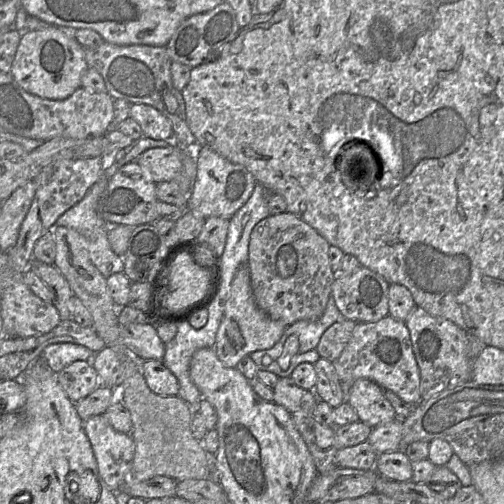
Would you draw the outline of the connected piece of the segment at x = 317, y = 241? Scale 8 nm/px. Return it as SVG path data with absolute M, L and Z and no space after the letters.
M285 211L259 221L250 235L247 261L257 306L271 319L282 321L287 326L299 320L318 320L325 311L336 277L329 262L329 247L329 243L314 228L292 213Z

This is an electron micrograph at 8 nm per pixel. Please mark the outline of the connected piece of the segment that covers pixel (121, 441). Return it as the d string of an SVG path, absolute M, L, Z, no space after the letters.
M103 414L88 418L83 425L100 477L112 492L121 490L129 477L135 453L133 438L117 432Z

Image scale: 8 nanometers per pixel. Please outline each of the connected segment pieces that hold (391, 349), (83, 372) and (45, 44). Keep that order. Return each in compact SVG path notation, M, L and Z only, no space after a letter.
M390 315L377 322L356 323L351 339L333 364L344 393L344 401L347 401L353 383L360 378L375 382L383 390L392 391L409 404L421 401L420 372L409 331L403 321Z
M77 360L70 363L59 371L56 377L72 402L77 402L86 397L100 384L96 370L86 360Z
M56 26L21 33L10 74L23 90L49 100L64 100L81 87L81 78L88 69L88 65L85 60L84 48L75 37L68 37Z

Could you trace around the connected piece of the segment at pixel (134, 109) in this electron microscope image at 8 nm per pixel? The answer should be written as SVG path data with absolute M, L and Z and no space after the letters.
M131 104L129 116L140 125L144 137L166 140L174 134L170 120L150 105Z

